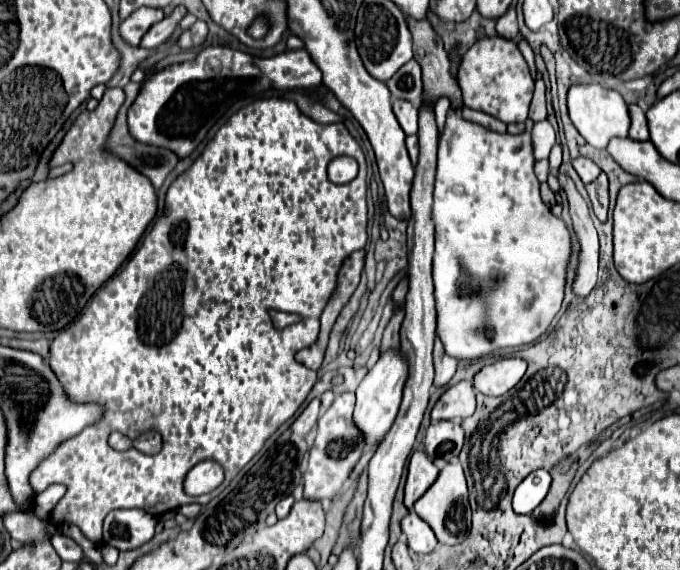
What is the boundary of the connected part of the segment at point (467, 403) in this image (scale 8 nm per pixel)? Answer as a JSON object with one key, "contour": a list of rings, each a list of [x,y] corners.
{"contour":[[[460,381],[452,387],[448,387],[440,399],[436,401],[430,419],[440,421],[440,419],[466,419],[474,413],[476,409],[476,393],[470,381]]]}

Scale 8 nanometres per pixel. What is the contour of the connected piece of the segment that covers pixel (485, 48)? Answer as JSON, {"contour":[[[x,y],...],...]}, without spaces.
{"contour":[[[486,37],[468,49],[458,67],[458,85],[462,89],[464,105],[484,111],[504,123],[522,123],[528,119],[534,79],[518,47],[502,37]]]}

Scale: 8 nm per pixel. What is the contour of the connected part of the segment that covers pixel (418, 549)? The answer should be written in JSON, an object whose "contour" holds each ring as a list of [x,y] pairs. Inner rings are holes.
{"contour":[[[410,511],[402,521],[400,521],[402,533],[406,535],[408,547],[414,553],[432,553],[436,547],[436,537],[430,529],[428,523],[424,523],[414,511]]]}

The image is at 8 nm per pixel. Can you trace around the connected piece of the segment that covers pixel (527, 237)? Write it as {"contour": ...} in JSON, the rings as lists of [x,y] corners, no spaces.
{"contour":[[[448,113],[444,133],[438,143],[438,169],[436,169],[436,183],[434,183],[434,223],[436,223],[436,251],[432,262],[432,276],[436,287],[436,311],[438,311],[438,335],[444,343],[444,349],[458,359],[478,359],[488,355],[496,349],[506,347],[520,347],[534,343],[552,323],[556,313],[560,311],[564,299],[564,283],[566,283],[566,263],[570,257],[570,233],[562,219],[554,217],[550,209],[540,199],[540,183],[534,175],[534,155],[530,143],[530,127],[532,121],[528,119],[528,131],[524,135],[500,135],[488,133],[488,129],[480,129],[480,125],[464,121],[460,113]]]}

